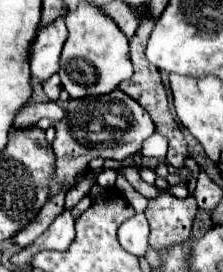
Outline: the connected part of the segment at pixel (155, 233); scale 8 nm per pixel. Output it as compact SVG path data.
M162 192L158 198L150 200L144 212L150 224L150 246L160 252L172 244L184 242L184 236L190 236L196 212L198 206L194 196L180 200Z

